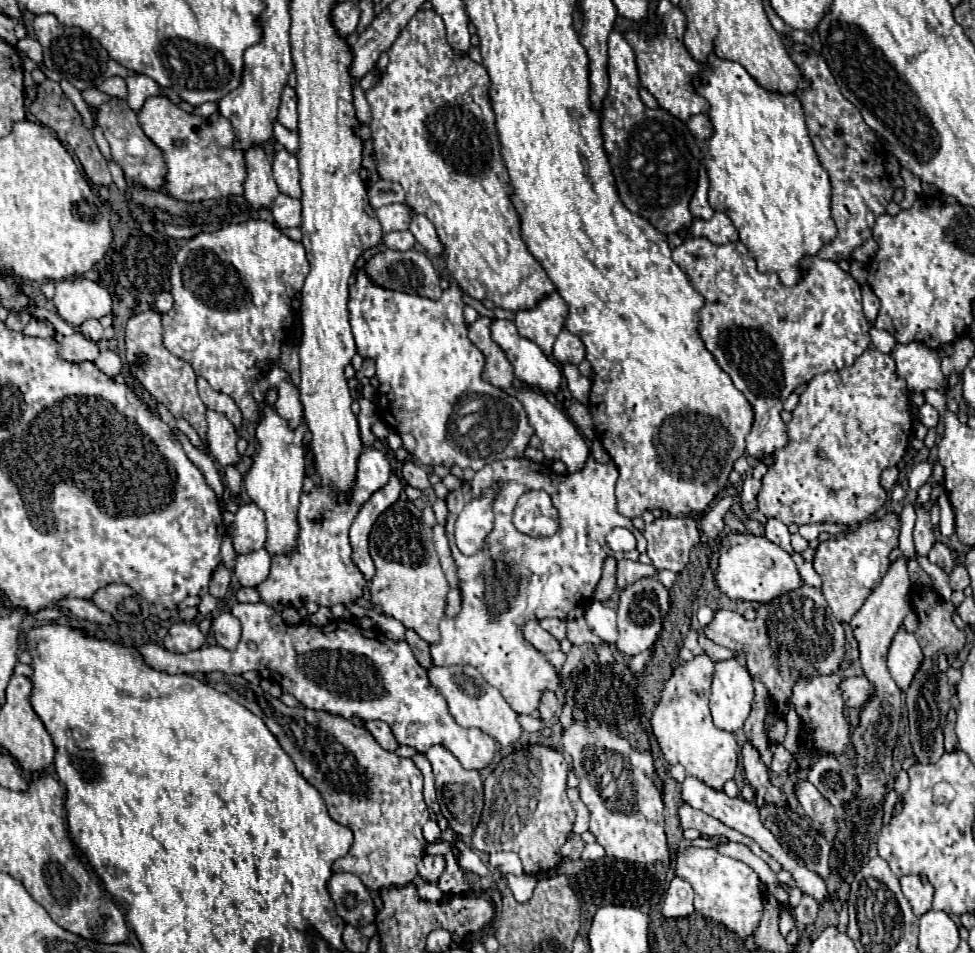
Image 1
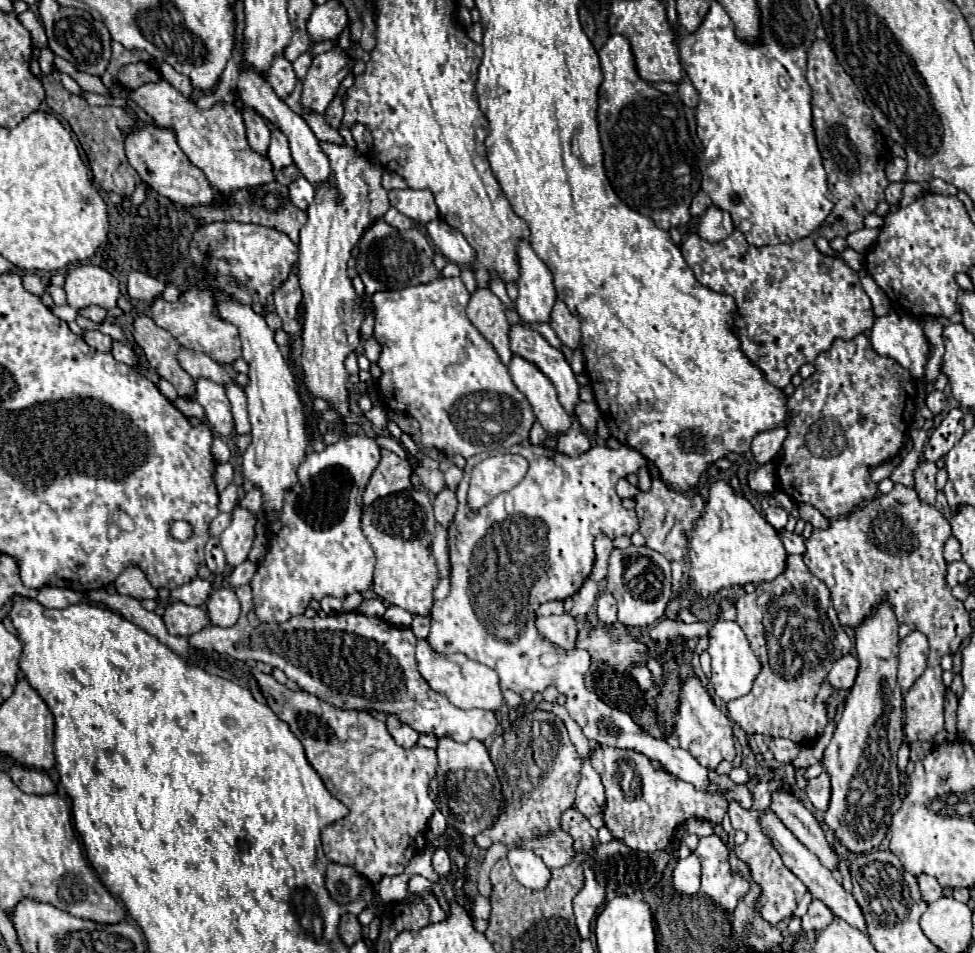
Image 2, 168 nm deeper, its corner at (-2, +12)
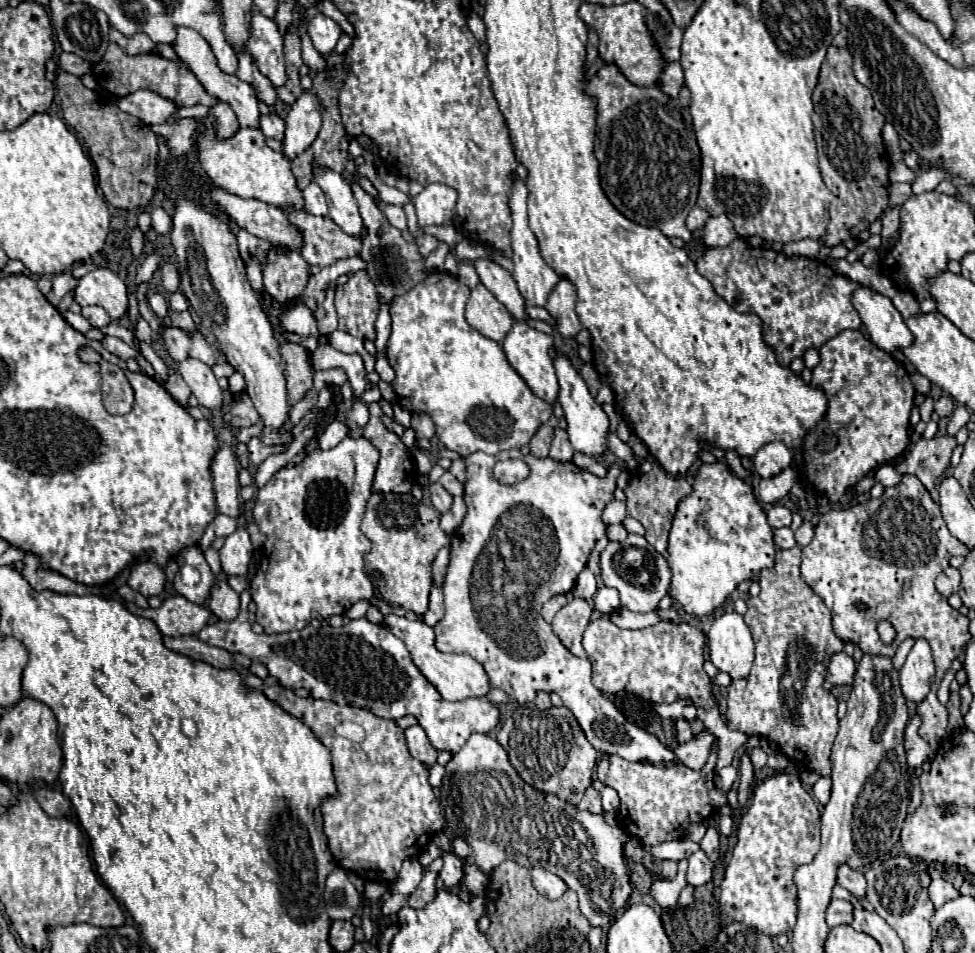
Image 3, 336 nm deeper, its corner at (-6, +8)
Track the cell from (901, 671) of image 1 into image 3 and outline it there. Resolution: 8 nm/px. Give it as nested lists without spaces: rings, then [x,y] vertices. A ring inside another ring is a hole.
[[[918,638],[904,666],[900,668],[900,686],[906,700],[912,700],[918,704],[930,692],[932,682],[934,682],[932,648],[924,638]]]

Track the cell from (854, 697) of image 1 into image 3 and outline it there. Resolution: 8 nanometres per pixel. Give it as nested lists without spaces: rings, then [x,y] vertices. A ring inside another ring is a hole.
[[[840,652],[832,656],[832,662],[828,666],[828,674],[826,680],[832,682],[834,686],[842,686],[842,684],[852,684],[854,682],[854,674],[856,674],[856,664],[854,658]]]

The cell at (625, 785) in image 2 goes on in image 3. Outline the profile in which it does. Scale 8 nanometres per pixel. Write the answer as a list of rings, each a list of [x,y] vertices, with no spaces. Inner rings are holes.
[[[718,740],[714,746],[712,746],[712,752],[706,764],[706,772],[704,770],[690,770],[682,764],[674,764],[674,766],[654,766],[650,762],[628,762],[620,756],[608,756],[604,754],[602,760],[600,760],[600,772],[596,772],[596,776],[610,788],[614,788],[620,796],[620,810],[618,810],[618,816],[620,816],[620,822],[624,824],[626,818],[632,820],[632,824],[638,832],[638,838],[642,840],[644,846],[656,846],[656,844],[662,844],[662,842],[670,842],[670,840],[678,840],[680,834],[694,822],[702,822],[706,820],[708,816],[712,816],[714,812],[720,812],[720,808],[724,808],[724,804],[728,804],[728,792],[720,790],[714,782],[714,776],[716,776],[716,760],[718,752]]]

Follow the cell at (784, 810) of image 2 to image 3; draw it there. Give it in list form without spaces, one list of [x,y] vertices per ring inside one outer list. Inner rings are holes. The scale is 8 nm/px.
[[[840,864],[838,866],[838,884],[846,890],[850,890],[856,898],[864,898],[866,892],[866,880],[864,880],[864,874],[860,870],[854,870],[850,868],[848,864]]]

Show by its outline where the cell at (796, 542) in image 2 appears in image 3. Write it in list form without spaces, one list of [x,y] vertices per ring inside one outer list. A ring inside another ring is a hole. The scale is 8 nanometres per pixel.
[[[778,528],[778,530],[774,530],[774,542],[776,542],[778,548],[792,548],[792,546],[796,546],[794,532],[790,528]]]

